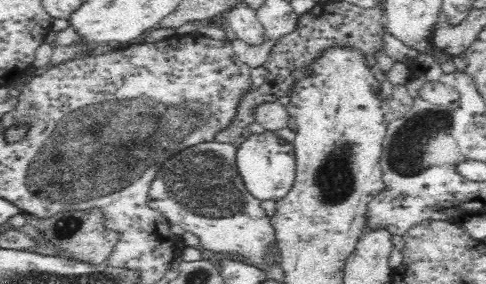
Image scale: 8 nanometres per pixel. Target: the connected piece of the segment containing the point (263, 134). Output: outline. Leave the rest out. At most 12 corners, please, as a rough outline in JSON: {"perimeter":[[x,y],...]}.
{"perimeter":[[256,129],[237,146],[248,191],[265,205],[294,185],[287,135]]}

